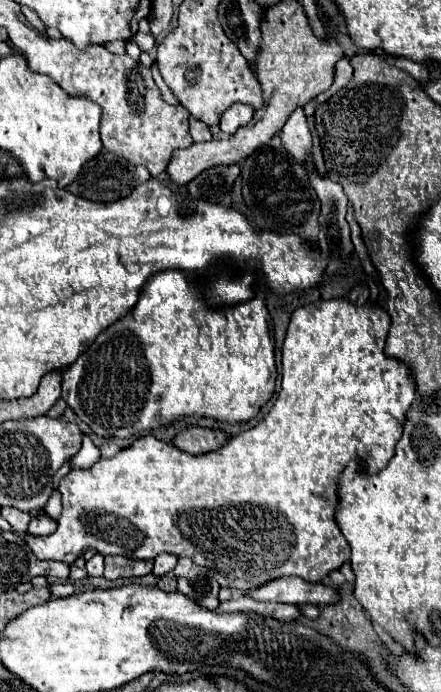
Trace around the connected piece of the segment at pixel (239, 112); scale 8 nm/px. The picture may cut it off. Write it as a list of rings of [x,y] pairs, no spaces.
[[[234,103],[220,119],[220,129],[226,135],[234,135],[240,127],[244,127],[248,121],[252,121],[254,109],[246,103]]]

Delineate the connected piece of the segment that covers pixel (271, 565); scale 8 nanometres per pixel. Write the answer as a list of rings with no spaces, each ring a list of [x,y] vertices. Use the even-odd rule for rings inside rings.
[[[330,299],[330,301],[318,301],[314,305],[296,309],[292,313],[292,319],[290,319],[290,325],[286,331],[286,339],[284,339],[284,347],[282,347],[282,369],[286,369],[282,375],[282,391],[278,393],[274,407],[270,409],[270,413],[266,415],[266,419],[262,423],[258,423],[254,429],[248,429],[240,435],[230,437],[230,441],[224,447],[220,447],[212,453],[204,453],[204,455],[190,455],[166,441],[146,435],[146,437],[140,437],[138,441],[134,441],[124,451],[120,451],[118,455],[114,455],[110,459],[102,457],[90,469],[72,469],[60,481],[60,487],[58,487],[62,493],[62,507],[64,507],[62,515],[58,517],[58,529],[46,537],[26,533],[24,535],[26,545],[42,561],[44,559],[62,561],[68,565],[72,565],[84,553],[84,549],[96,549],[102,555],[122,555],[124,553],[130,559],[154,559],[162,551],[172,553],[176,557],[188,555],[196,565],[216,571],[218,573],[216,581],[220,583],[220,587],[238,589],[238,591],[252,591],[252,589],[260,587],[262,583],[266,583],[274,577],[282,577],[282,575],[298,575],[312,583],[322,581],[322,577],[326,577],[332,569],[338,569],[342,563],[346,563],[350,559],[350,545],[346,543],[346,537],[342,535],[342,531],[336,523],[340,473],[360,453],[370,453],[372,457],[376,457],[376,471],[384,469],[388,465],[388,461],[392,459],[394,447],[402,435],[404,413],[416,401],[416,379],[414,379],[410,367],[406,363],[400,363],[400,359],[386,357],[382,351],[390,325],[388,311],[378,303],[354,305],[354,303],[340,303],[340,299]],[[298,369],[310,369],[310,391],[308,391],[308,387],[304,387],[304,383],[302,383],[304,379]]]

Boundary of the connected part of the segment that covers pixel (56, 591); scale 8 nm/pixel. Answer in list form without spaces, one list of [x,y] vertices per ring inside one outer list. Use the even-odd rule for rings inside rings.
[[[52,581],[52,595],[54,595],[54,597],[68,597],[68,595],[76,593],[76,589],[78,589],[76,583],[68,583],[68,581],[64,581],[64,583]]]

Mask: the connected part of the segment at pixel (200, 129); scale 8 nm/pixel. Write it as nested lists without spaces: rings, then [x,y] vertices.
[[[190,117],[190,135],[194,141],[210,141],[212,139],[210,127],[196,117]]]

